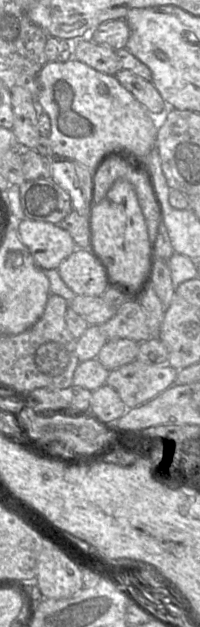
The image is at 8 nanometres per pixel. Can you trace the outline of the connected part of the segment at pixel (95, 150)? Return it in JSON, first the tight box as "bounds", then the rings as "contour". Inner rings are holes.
{"bounds":[36,59,158,173],"contour":[[[76,59],[47,62],[37,75],[39,94],[36,102],[50,119],[48,138],[55,155],[72,159],[90,170],[107,157],[119,157],[134,167],[150,173],[147,156],[156,147],[158,129],[154,117],[126,90],[115,75],[107,75]]]}

